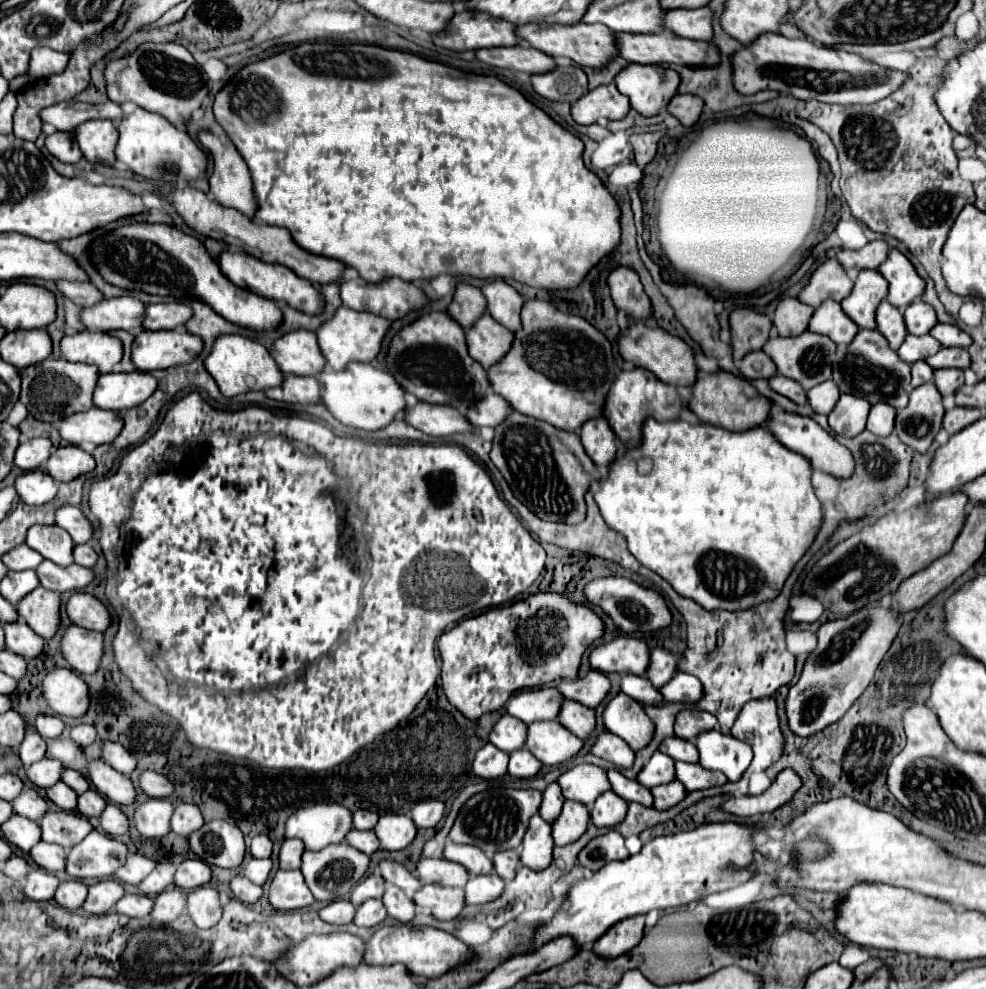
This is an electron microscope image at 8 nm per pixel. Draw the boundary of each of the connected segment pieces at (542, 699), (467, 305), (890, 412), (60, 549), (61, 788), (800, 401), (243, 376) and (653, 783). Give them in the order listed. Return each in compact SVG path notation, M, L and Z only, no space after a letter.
M555 687L523 689L509 697L509 701L505 703L505 711L523 723L547 721L557 717L563 699L565 697Z
M457 283L455 287L455 295L453 301L447 309L447 313L461 325L461 327L469 327L485 309L485 297L483 293L467 283Z
M877 403L869 411L867 429L875 435L891 435L893 433L893 421L895 421L895 409L885 403Z
M33 525L27 531L27 539L25 543L39 551L45 559L57 563L57 565L71 565L73 563L73 539L69 537L69 533L65 533L65 529L61 527L45 527L45 525Z
M55 783L51 787L45 787L45 795L61 809L65 811L73 811L77 807L77 793L73 789L69 789L65 783Z
M775 375L775 377L769 379L769 387L771 387L775 393L785 395L787 399L795 401L797 405L805 405L805 403L807 403L807 395L805 395L805 391L803 391L801 385L797 385L797 381L793 381L793 379Z
M235 333L215 337L213 349L205 357L205 369L213 375L221 393L225 393L225 397L235 397L245 391L261 391L273 385L281 385L283 381L283 373L277 371L271 353L261 343Z
M655 751L653 757L645 763L641 773L637 775L637 781L641 785L645 785L647 789L669 783L673 779L675 779L673 777L673 759L667 757L665 753L661 753L661 751Z

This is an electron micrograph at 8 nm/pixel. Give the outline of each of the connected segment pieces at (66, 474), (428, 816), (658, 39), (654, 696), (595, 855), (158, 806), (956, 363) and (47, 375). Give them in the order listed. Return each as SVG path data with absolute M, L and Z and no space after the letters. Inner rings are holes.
M73 445L55 449L45 465L45 471L55 481L71 481L79 477L81 473L89 473L91 469L95 469L93 457Z
M429 799L429 801L419 801L411 809L411 819L417 827L435 827L441 821L445 805L441 801Z
M613 33L617 55L629 63L669 63L669 65L715 65L719 61L717 47L707 41L691 41L683 37L669 37L669 33Z
M623 675L621 691L625 691L629 697L645 705L663 705L665 703L663 695L653 685L649 685L647 677L641 677L641 675Z
M609 831L605 835L593 837L587 847L581 849L579 853L579 863L591 871L601 869L601 865L615 861L615 859L625 859L629 857L629 851L625 849L623 835L617 831Z
M147 799L135 807L135 827L143 837L163 837L169 833L173 803L169 799Z
M941 347L935 355L925 359L933 369L943 369L943 367L959 367L967 369L969 367L969 353L967 349L961 347Z
M49 357L37 365L21 369L19 375L21 375L21 403L27 405L29 413L39 421L57 423L65 415L73 415L77 411L93 407L91 395L93 395L93 385L99 377L95 365L71 363L65 359Z

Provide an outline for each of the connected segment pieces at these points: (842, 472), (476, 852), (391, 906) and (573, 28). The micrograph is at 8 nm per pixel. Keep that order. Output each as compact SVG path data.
M773 409L769 413L769 419L767 419L767 429L777 437L777 441L781 445L785 445L787 449L799 453L799 455L805 455L809 457L809 463L819 469L819 471L825 471L829 475L835 475L835 477L849 477L849 473L853 471L853 457L849 453L849 449L841 447L819 423L815 423L811 417L803 417L803 415L797 415L797 413L789 413L789 411L783 411L783 409Z
M447 841L443 857L467 867L469 875L491 873L491 869L493 869L491 859L485 853L481 853L481 849L477 849L473 845L457 845L453 841Z
M387 885L385 895L383 895L383 905L389 913L389 917L401 921L401 923L409 923L415 917L415 905L413 901L397 887Z
M523 25L517 27L517 37L523 41L523 45L529 45L533 49L539 49L547 53L549 57L569 57L581 67L603 67L613 59L613 41L609 41L609 29L605 25Z

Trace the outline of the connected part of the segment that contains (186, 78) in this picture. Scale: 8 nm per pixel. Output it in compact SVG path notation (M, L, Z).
M143 43L135 53L109 61L105 67L105 87L111 101L131 101L171 123L185 123L191 111L201 107L201 101L209 91L205 71L179 43Z

